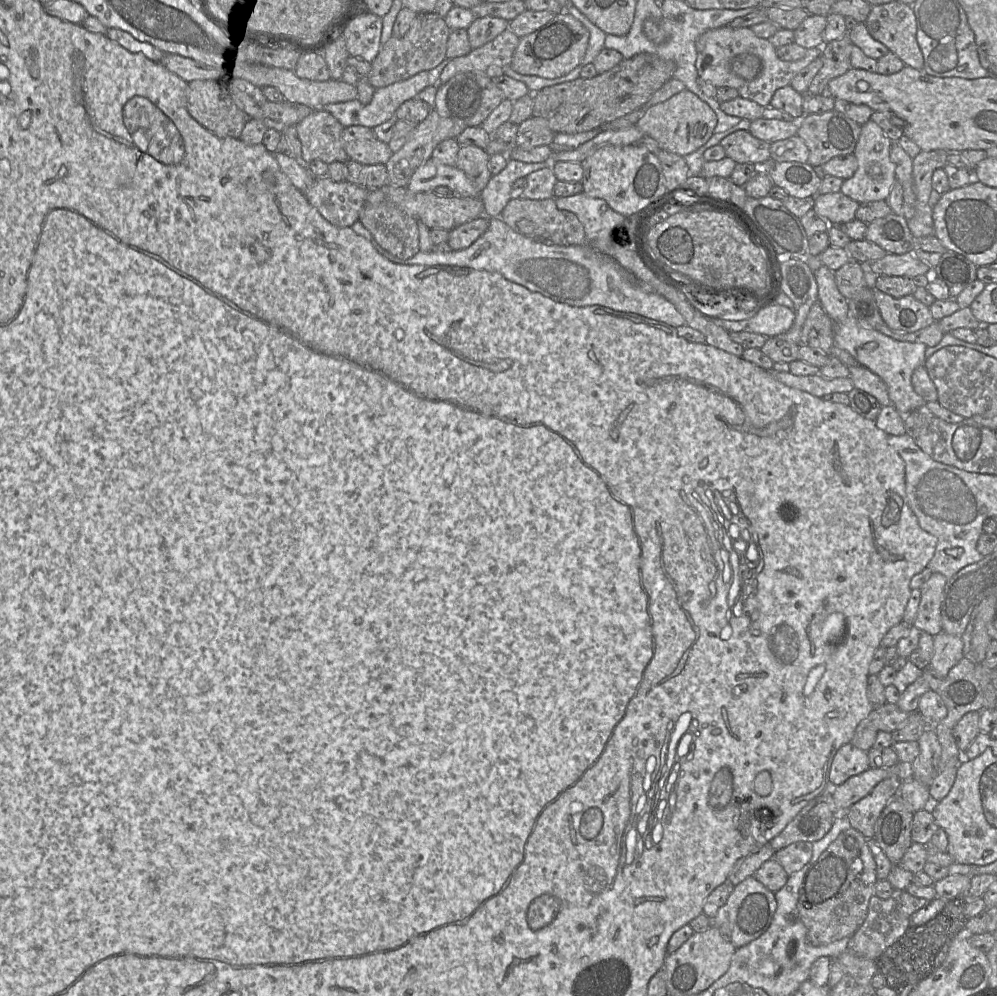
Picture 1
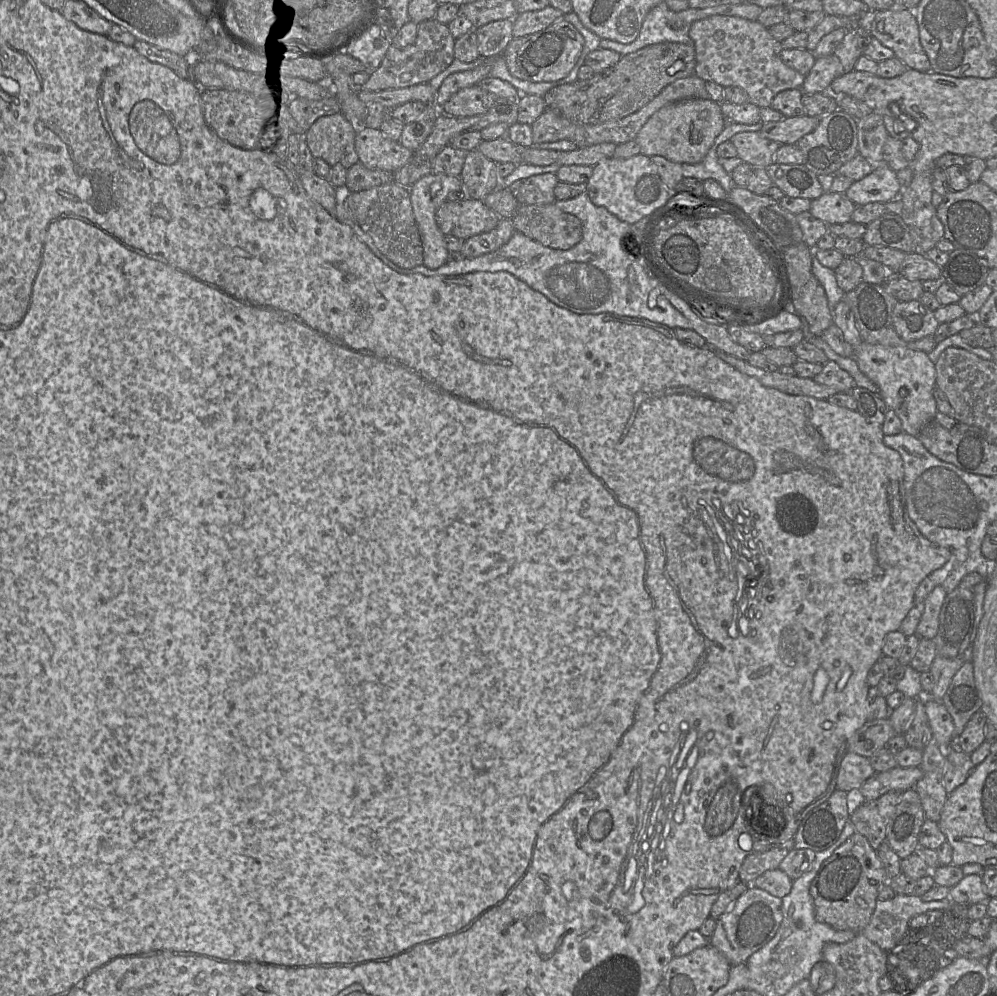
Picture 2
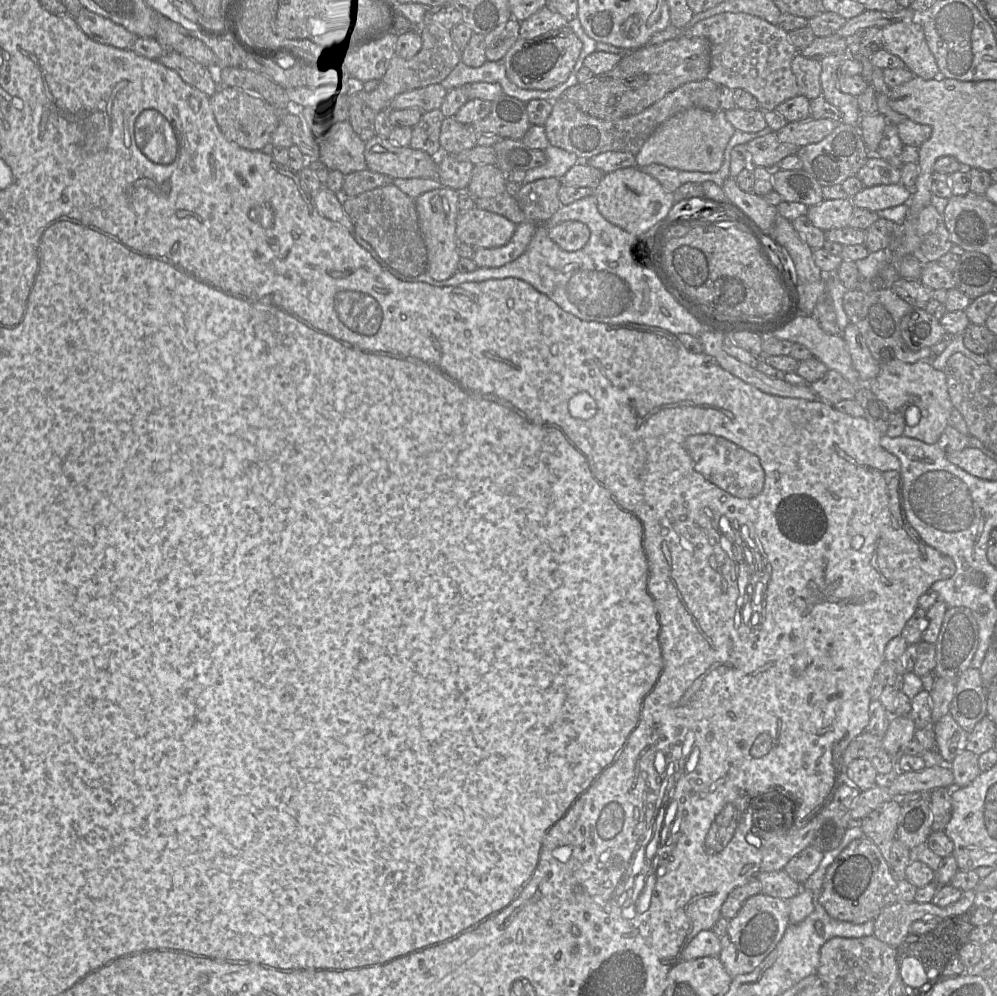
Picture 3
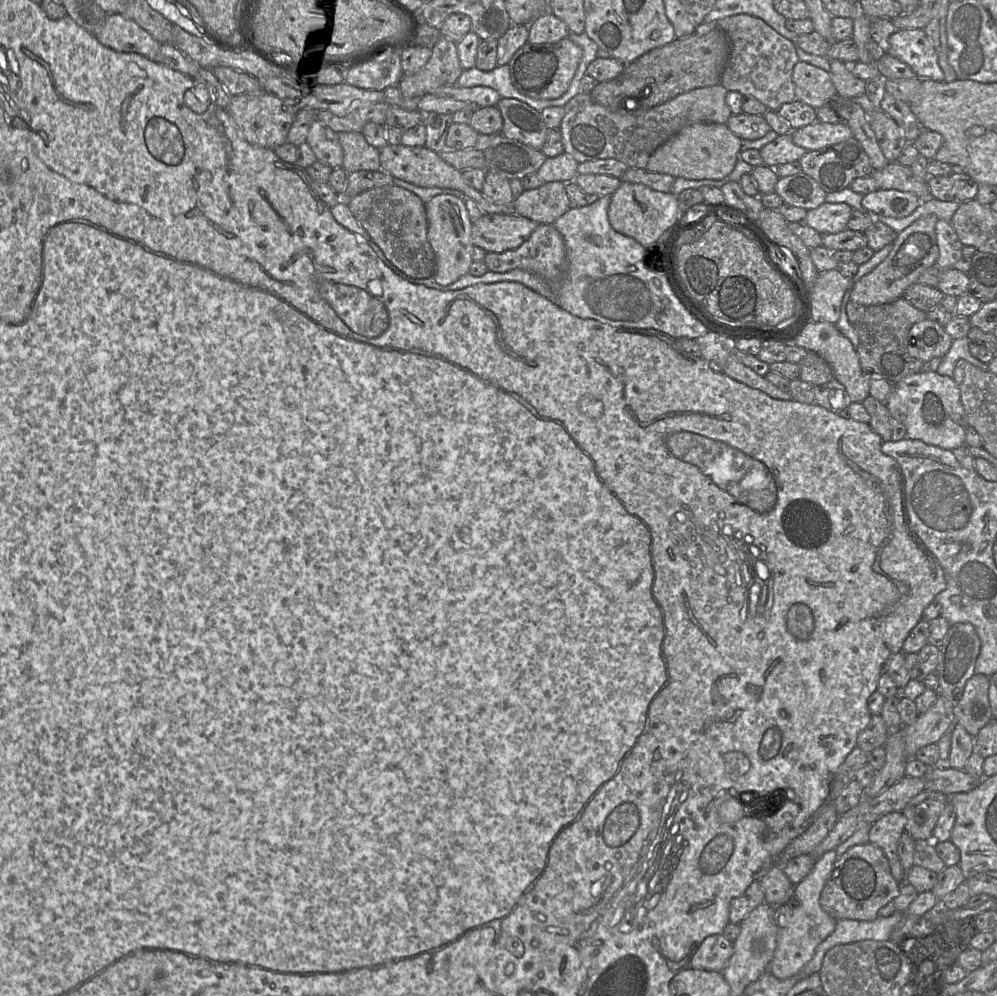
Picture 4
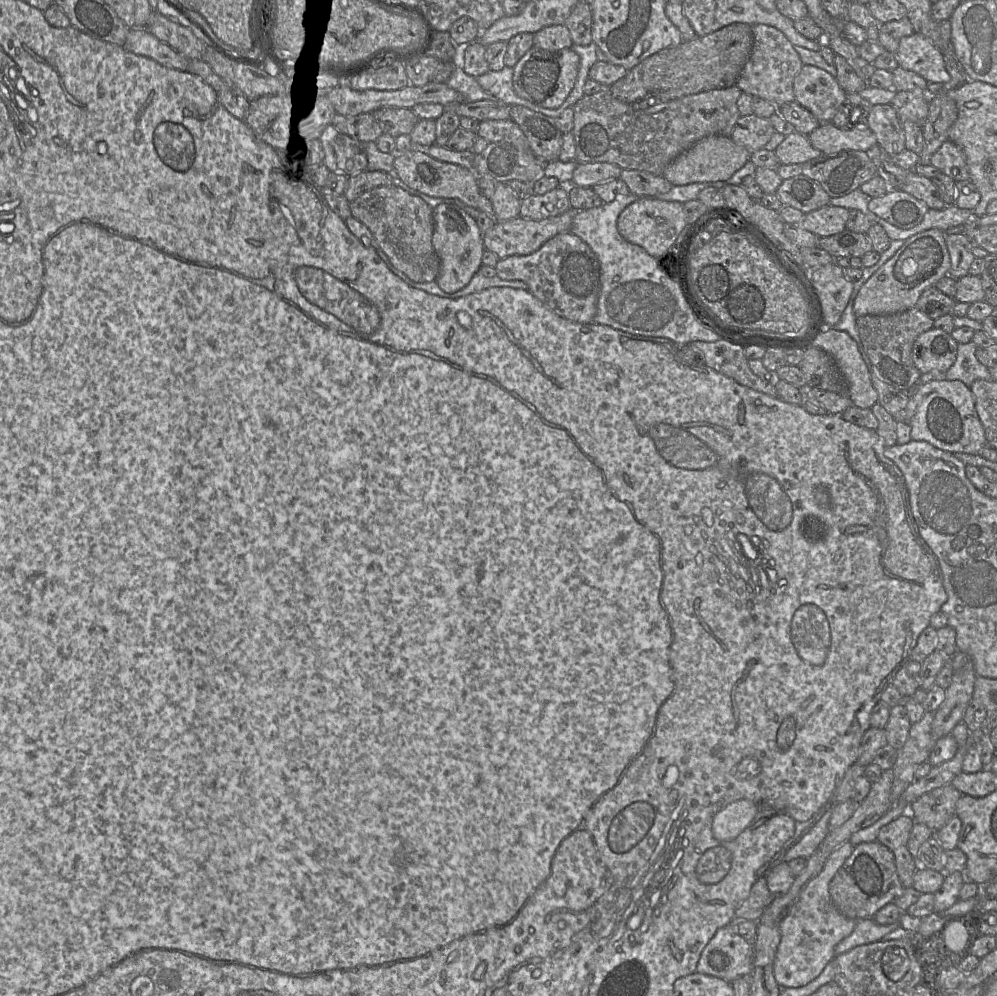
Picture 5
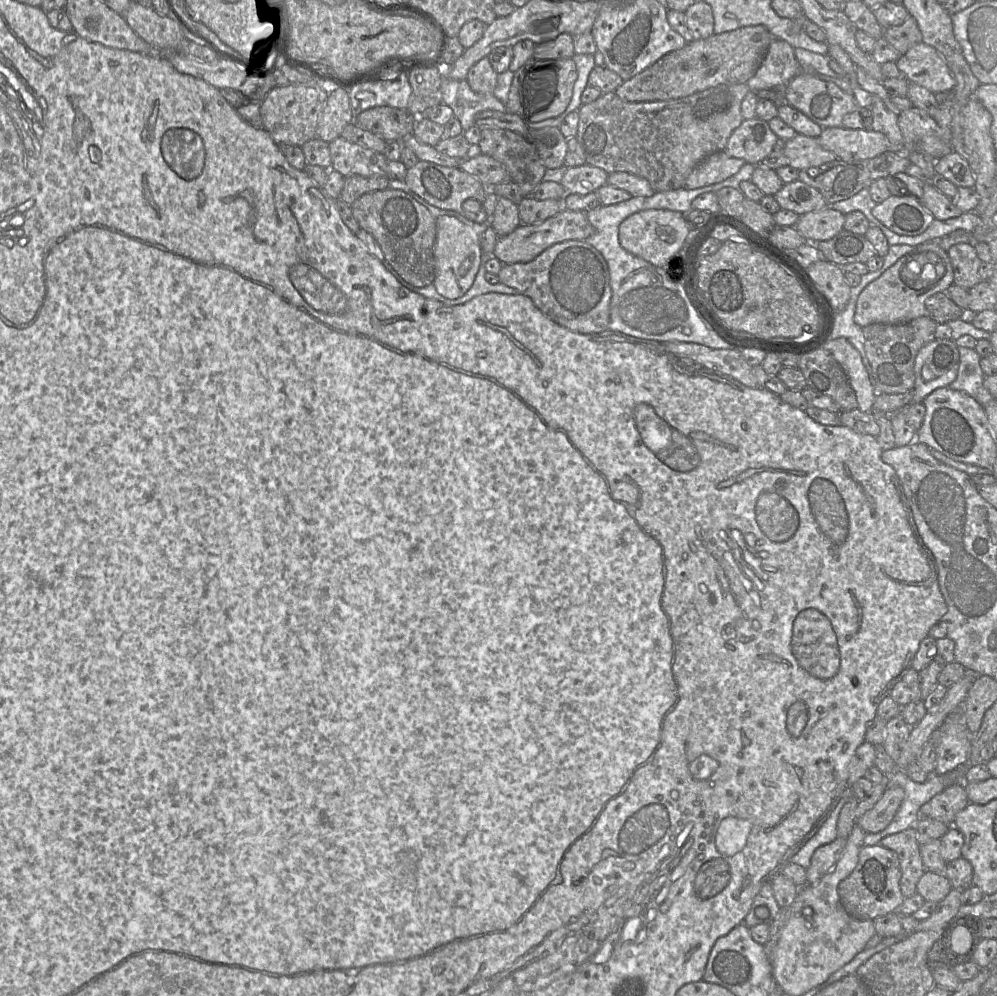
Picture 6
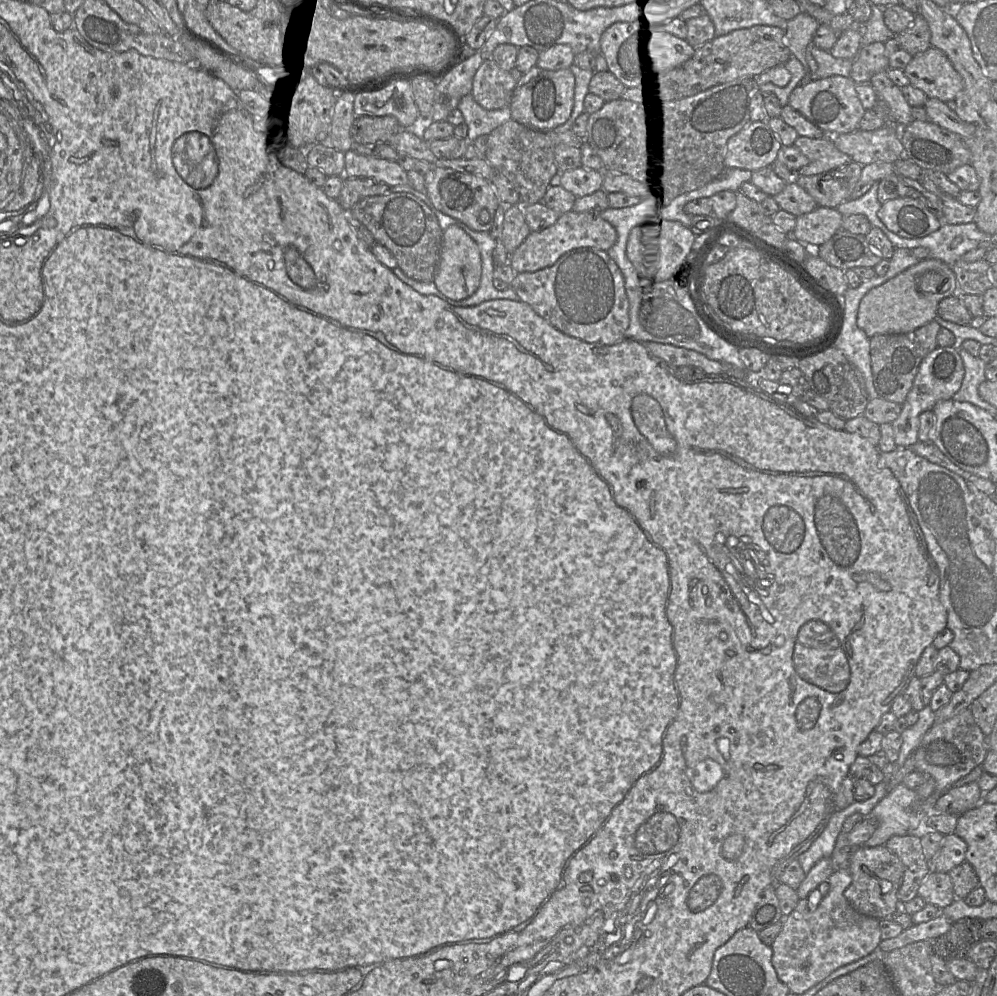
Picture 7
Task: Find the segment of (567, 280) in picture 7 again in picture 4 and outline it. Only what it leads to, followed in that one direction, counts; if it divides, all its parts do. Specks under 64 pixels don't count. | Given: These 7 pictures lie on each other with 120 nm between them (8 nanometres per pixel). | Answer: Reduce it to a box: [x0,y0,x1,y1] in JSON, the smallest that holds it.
[483,224,567,289]

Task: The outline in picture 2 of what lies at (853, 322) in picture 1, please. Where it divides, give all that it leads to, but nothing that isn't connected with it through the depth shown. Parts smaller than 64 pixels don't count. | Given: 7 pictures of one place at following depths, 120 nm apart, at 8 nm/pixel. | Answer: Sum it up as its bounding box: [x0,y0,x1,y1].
[854,341,938,437]

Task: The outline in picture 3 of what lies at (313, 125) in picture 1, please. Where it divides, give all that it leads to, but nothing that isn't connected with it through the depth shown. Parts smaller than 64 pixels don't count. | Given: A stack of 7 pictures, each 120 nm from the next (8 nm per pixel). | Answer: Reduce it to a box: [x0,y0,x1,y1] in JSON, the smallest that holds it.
[318,126,367,176]

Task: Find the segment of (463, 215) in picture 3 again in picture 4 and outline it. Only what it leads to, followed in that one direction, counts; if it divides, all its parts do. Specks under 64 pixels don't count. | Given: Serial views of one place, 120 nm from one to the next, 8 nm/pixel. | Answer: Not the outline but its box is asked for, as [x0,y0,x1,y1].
[472,214,539,253]

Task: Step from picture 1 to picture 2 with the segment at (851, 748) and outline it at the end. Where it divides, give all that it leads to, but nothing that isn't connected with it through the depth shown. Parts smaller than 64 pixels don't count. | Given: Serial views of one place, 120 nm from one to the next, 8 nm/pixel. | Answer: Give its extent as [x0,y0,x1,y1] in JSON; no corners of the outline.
[836,751,875,794]

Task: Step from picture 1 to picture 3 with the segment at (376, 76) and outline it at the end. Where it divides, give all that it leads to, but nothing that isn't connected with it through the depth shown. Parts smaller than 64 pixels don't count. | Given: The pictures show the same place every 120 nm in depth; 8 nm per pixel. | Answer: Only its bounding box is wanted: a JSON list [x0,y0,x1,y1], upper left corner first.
[364,9,461,112]

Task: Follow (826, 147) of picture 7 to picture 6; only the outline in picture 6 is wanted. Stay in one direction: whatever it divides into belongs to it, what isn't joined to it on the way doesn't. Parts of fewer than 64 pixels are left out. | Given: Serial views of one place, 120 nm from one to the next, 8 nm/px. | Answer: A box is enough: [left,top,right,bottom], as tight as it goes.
[784,134,837,170]

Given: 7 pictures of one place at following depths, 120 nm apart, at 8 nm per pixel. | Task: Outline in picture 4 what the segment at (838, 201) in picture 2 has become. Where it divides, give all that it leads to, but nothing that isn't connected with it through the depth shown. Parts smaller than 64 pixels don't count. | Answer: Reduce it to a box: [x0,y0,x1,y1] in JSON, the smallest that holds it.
[805,202,852,235]

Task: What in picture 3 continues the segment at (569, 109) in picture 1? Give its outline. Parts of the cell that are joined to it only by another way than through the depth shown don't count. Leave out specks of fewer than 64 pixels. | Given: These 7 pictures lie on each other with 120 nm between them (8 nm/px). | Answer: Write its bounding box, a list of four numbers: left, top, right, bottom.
[559,35,711,121]

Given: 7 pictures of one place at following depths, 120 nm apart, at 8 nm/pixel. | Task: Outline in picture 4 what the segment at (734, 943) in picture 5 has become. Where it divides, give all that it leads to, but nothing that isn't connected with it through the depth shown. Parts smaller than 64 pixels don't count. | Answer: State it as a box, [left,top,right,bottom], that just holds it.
[690,934,734,972]

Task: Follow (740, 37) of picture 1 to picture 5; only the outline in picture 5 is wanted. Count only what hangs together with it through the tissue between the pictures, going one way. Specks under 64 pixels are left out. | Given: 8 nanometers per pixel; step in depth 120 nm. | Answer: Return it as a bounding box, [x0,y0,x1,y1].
[736,24,803,107]

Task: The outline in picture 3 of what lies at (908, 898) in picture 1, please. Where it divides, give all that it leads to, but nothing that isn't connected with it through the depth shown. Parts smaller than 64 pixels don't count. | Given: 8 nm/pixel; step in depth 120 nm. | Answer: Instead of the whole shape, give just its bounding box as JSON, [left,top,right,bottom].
[873,890,975,948]

